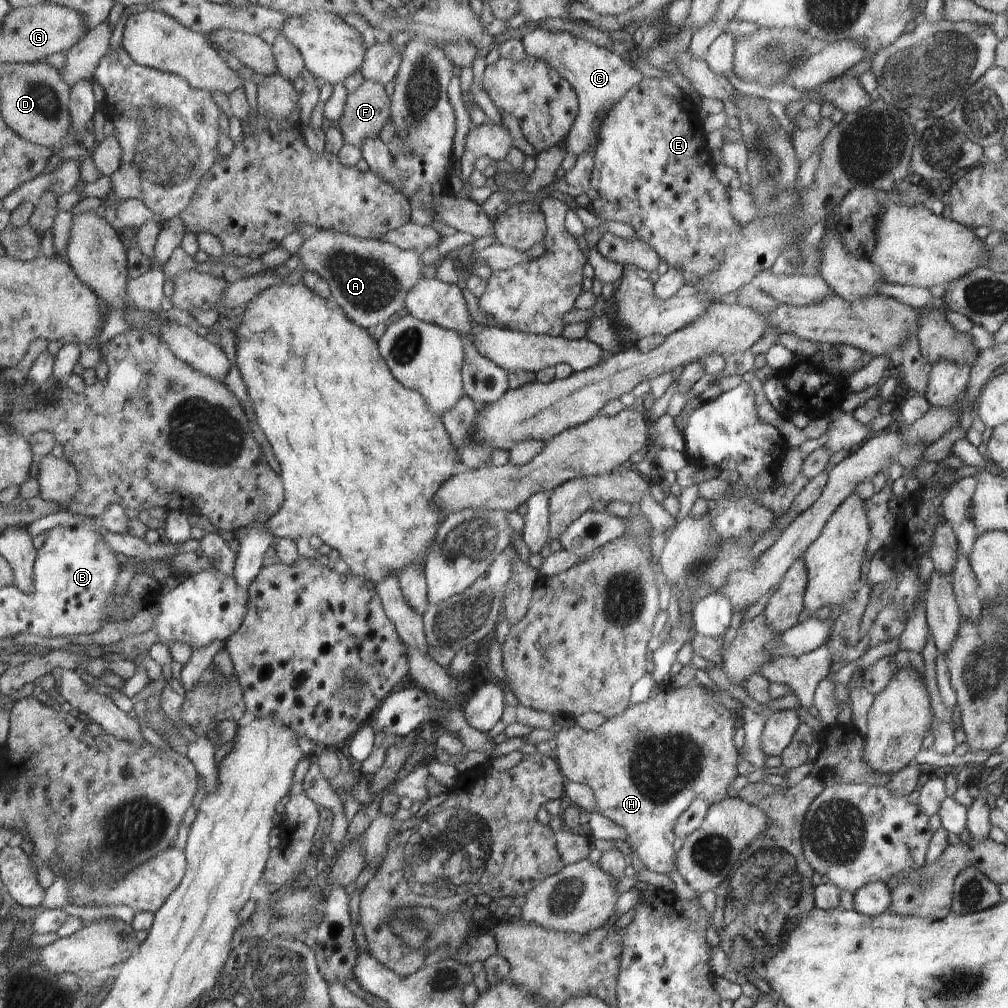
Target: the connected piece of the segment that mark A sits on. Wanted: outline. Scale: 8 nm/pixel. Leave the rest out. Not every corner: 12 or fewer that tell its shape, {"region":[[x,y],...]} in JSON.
{"region":[[320,229],[300,267],[369,332],[406,307],[419,253]]}

